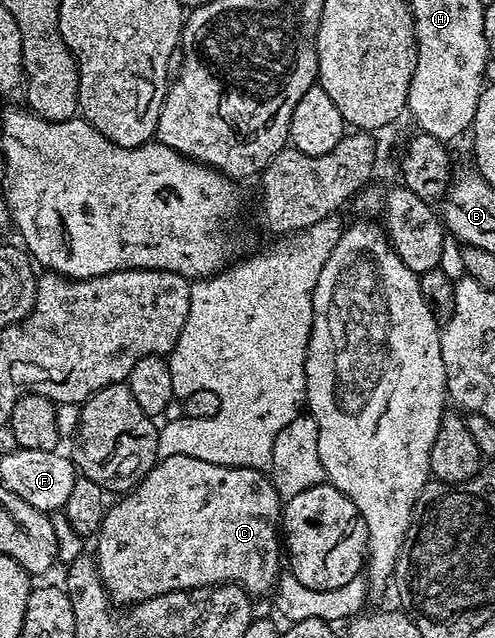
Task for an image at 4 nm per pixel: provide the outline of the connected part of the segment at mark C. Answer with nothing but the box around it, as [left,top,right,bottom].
[93,456,281,606]

